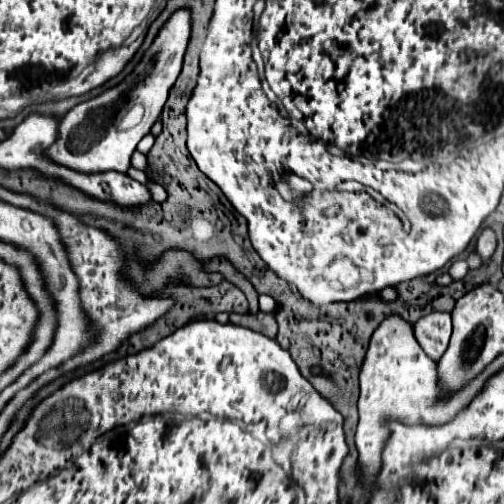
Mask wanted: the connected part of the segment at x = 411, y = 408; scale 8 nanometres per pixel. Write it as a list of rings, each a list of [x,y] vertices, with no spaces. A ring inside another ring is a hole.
[[[431,312],[415,322],[415,336],[413,326],[405,322],[399,314],[387,316],[379,328],[371,336],[371,344],[367,348],[361,372],[359,372],[359,424],[355,432],[355,446],[359,450],[359,460],[363,464],[363,476],[371,486],[377,478],[381,466],[381,448],[385,444],[385,436],[389,434],[385,422],[401,420],[403,424],[445,424],[449,422],[449,412],[457,414],[457,392],[439,392],[439,376],[437,376],[437,360],[445,354],[451,336],[451,316],[447,312]]]

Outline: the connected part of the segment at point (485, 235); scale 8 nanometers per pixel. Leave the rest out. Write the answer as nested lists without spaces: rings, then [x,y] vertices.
[[[483,228],[479,238],[477,238],[477,252],[481,254],[483,260],[489,260],[491,254],[495,252],[495,232],[491,228]]]

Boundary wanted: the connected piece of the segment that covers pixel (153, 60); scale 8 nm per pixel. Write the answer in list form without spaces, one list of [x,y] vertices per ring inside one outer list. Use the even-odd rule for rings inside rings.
[[[177,10],[169,20],[167,24],[161,28],[159,36],[153,40],[151,48],[145,52],[143,60],[137,64],[137,68],[121,82],[117,84],[115,88],[109,88],[105,90],[101,96],[97,98],[91,98],[87,102],[81,102],[77,104],[73,110],[67,112],[67,116],[61,118],[61,124],[57,128],[57,140],[45,150],[45,156],[55,162],[55,164],[61,164],[61,166],[67,166],[67,168],[73,168],[75,172],[107,172],[107,170],[115,170],[115,172],[127,172],[129,166],[131,166],[131,154],[135,152],[139,140],[151,132],[151,126],[157,122],[163,106],[165,106],[165,100],[169,96],[169,90],[171,86],[175,84],[179,72],[181,72],[181,60],[183,60],[183,54],[185,54],[185,48],[187,48],[187,42],[189,42],[189,28],[191,28],[191,16],[189,16],[189,10]],[[135,106],[143,106],[143,118],[139,124],[131,126],[129,130],[119,130],[119,124],[123,122],[125,114]]]

